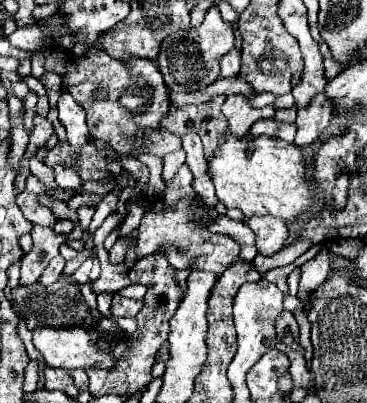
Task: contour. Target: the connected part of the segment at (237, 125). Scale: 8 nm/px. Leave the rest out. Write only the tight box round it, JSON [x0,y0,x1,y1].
[221,96,275,140]

